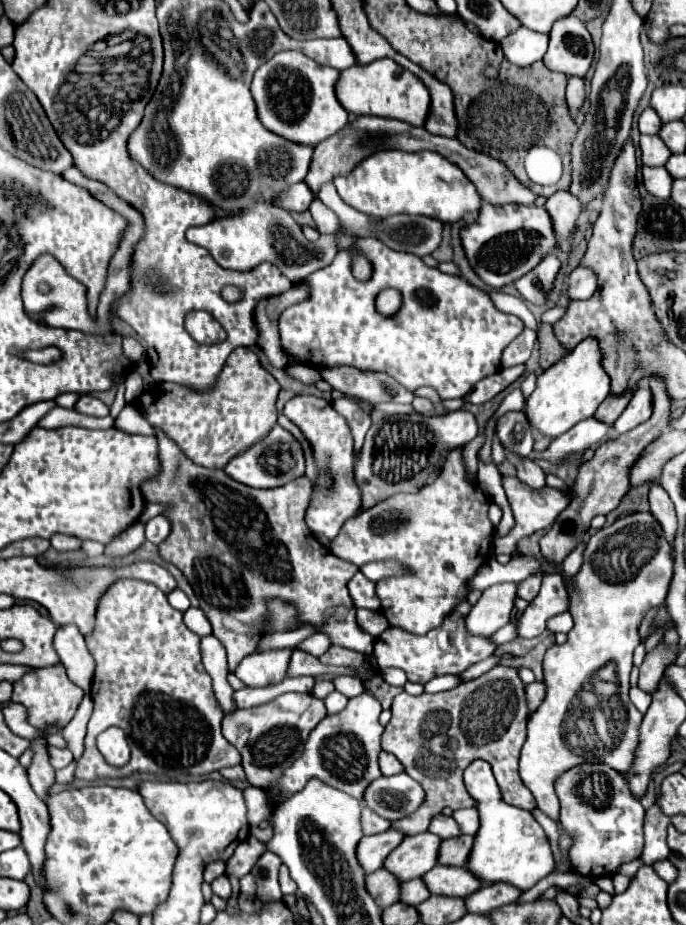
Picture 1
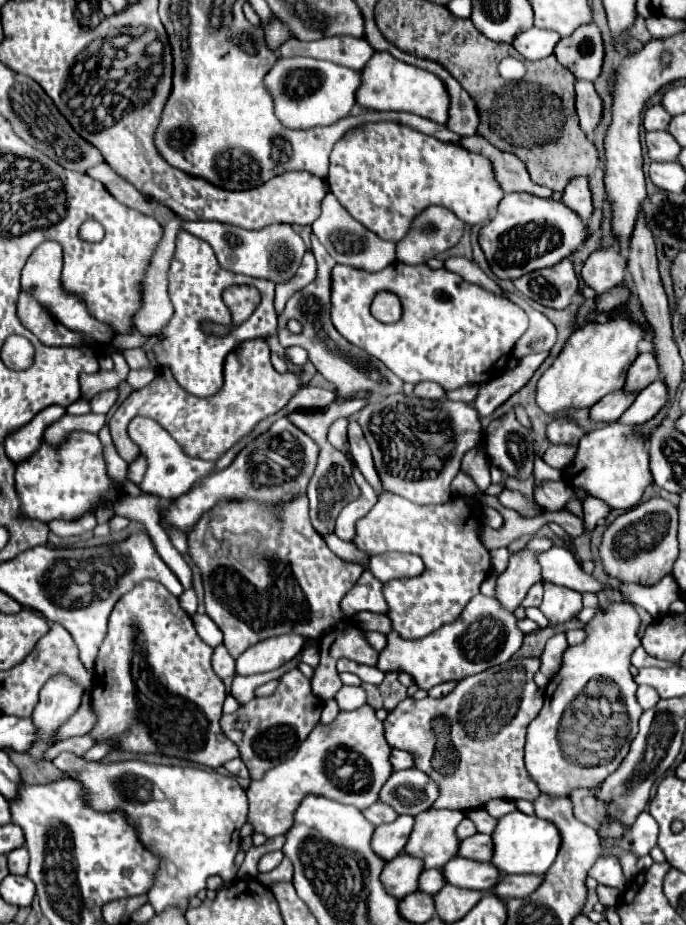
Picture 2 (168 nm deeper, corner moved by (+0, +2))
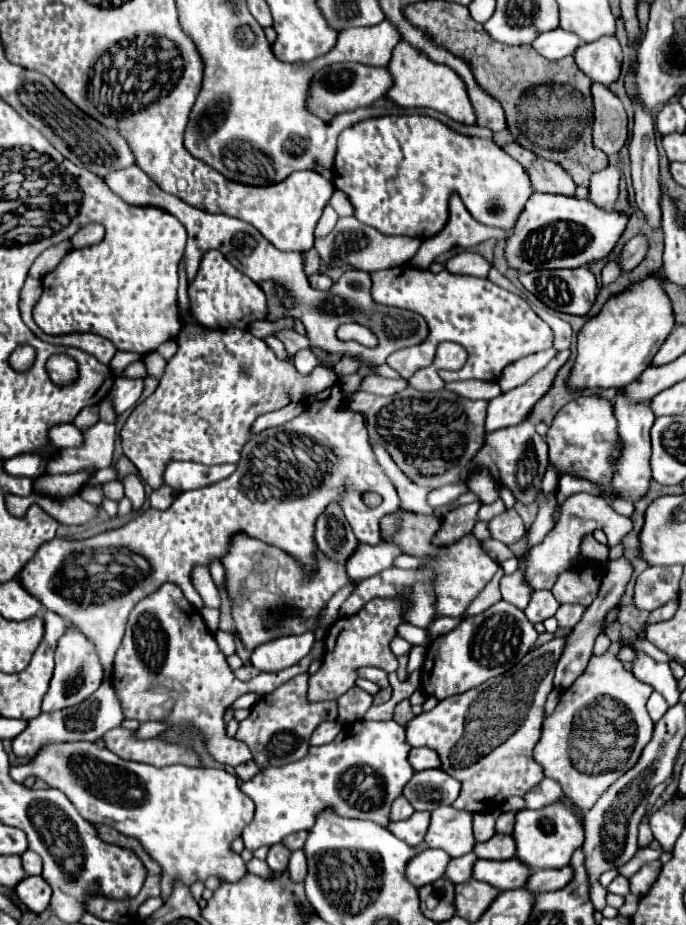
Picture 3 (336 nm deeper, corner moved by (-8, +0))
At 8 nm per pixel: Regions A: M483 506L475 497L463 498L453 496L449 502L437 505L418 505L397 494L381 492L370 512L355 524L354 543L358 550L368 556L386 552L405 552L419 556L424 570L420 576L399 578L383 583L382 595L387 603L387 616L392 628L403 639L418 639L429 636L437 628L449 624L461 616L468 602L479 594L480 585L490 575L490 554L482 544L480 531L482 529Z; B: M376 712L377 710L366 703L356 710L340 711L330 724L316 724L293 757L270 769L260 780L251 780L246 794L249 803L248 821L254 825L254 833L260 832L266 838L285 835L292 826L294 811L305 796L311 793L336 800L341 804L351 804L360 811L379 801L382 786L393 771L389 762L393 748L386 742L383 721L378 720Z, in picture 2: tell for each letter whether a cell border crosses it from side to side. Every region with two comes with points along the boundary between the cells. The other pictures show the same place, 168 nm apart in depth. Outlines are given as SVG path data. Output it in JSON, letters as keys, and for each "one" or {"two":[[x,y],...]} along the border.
{"A":"one","B":"one"}

